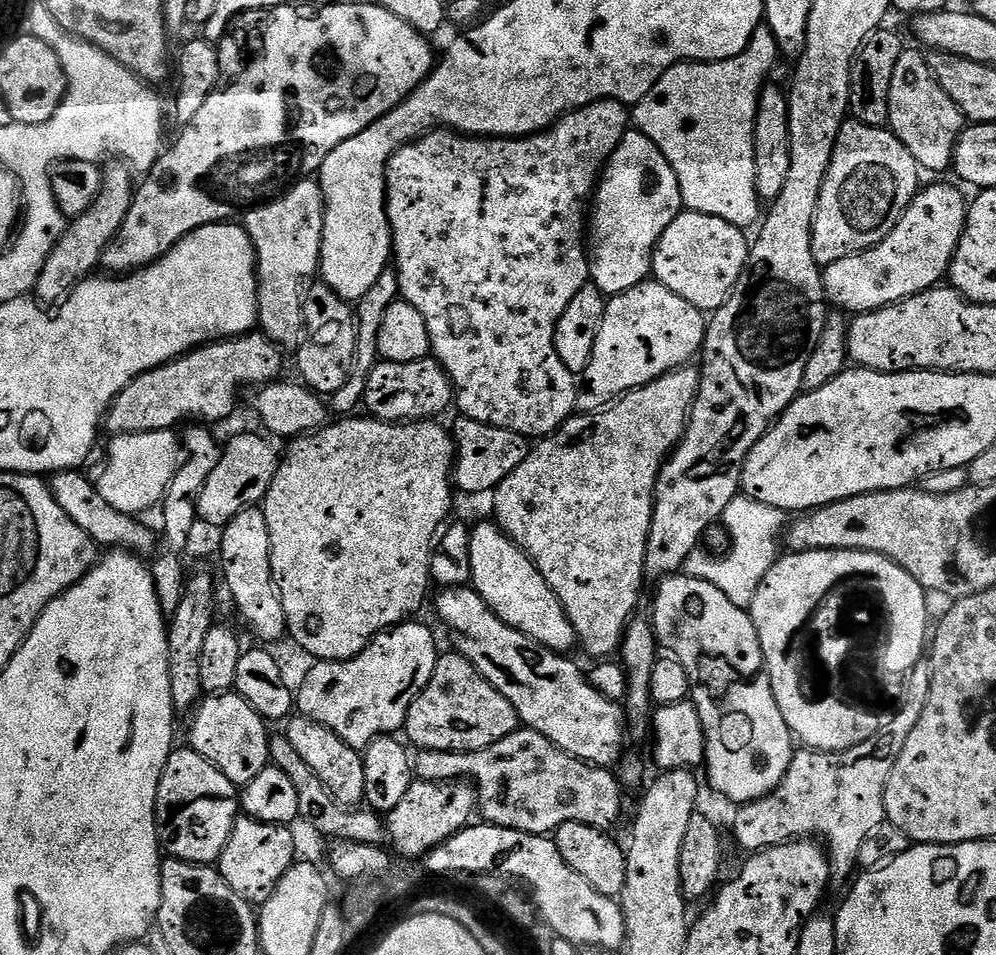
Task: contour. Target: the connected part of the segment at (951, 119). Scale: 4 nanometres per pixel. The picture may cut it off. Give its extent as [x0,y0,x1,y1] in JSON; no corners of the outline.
[888,51,966,173]

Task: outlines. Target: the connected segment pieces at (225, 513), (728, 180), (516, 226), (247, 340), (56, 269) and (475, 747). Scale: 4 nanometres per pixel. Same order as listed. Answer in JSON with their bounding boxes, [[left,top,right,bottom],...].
[[198,432,281,529],[634,42,769,230],[386,100,630,438],[106,330,285,436],[34,162,134,306],[402,650,521,752]]

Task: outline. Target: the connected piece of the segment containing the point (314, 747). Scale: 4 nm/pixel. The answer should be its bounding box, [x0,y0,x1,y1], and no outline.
[286,714,366,806]

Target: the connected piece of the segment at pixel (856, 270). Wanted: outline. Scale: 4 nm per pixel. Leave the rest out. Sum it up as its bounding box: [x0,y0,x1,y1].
[823,184,968,314]

